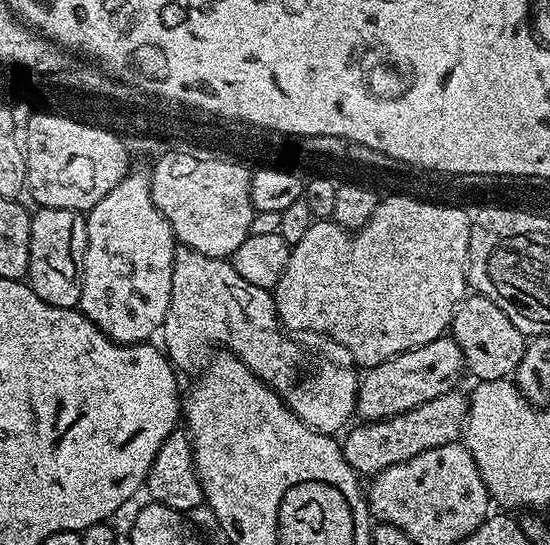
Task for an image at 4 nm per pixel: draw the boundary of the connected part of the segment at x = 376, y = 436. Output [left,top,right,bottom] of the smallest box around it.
[341,389,469,477]

